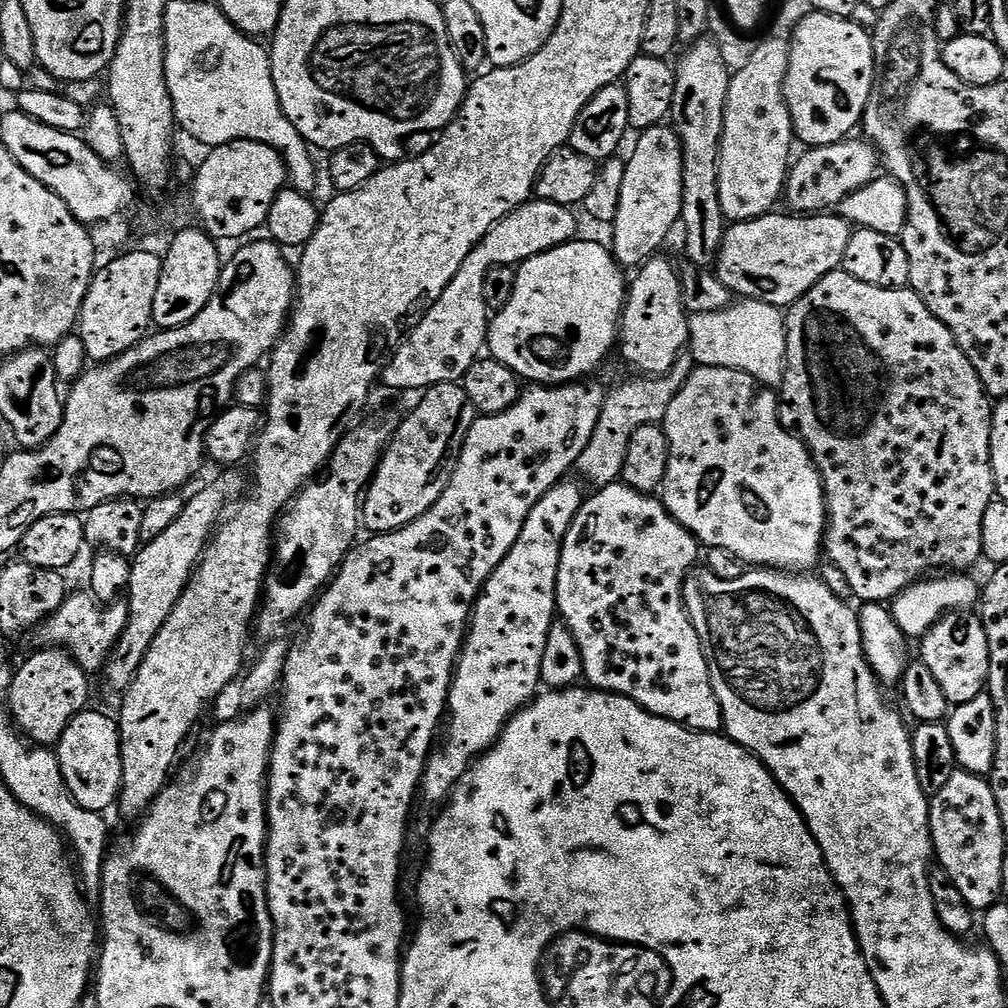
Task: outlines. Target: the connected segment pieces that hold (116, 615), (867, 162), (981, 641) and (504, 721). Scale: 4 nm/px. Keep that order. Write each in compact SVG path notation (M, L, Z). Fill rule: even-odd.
M73 591L62 606L49 616L38 629L41 645L55 646L72 655L80 664L82 671L89 674L103 673L108 655L119 642L122 630L126 630L128 621L128 605L124 602L103 605L95 596L87 591ZM85 592L85 593L84 593Z
M849 138L821 148L809 147L791 165L786 185L786 200L793 213L820 214L835 209L854 190L866 186L878 175L878 153L867 139Z
M972 610L945 612L940 621L919 641L918 659L934 673L938 686L946 693L949 705L970 702L985 691L990 670L990 654L984 623Z
M565 478L561 480L560 483L554 485L554 487L536 503L534 510L530 510L530 514L522 526L522 534L518 534L518 542L514 542L510 554L506 554L506 558L502 558L502 562L496 567L494 574L490 574L490 578L484 583L484 588L480 591L479 596L476 597L468 626L468 634L464 638L464 647L460 649L460 659L456 661L456 671L452 674L452 685L448 691L448 706L446 709L448 715L446 720L446 728L448 724L448 737L444 740L444 748L437 747L435 751L429 755L428 765L424 767L422 800L425 800L428 804L437 804L437 806L440 806L451 797L452 790L456 787L456 783L468 773L473 761L483 756L484 753L496 743L496 739L502 734L502 730L508 724L508 721L511 720L529 700L537 695L538 689L541 687L540 671L542 670L542 653L546 651L546 638L550 634L552 625L558 616L556 611L556 583L558 582L560 551L564 545L566 530L570 530L570 522L578 514L578 510L584 505L586 499L586 492L580 489L581 481L579 479L576 479L577 481L572 479L573 478Z

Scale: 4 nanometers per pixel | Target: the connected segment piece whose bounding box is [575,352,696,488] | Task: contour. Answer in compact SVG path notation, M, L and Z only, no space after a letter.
M683 352L676 359L671 370L663 376L634 376L634 379L618 385L613 391L611 389L605 395L598 426L595 427L590 442L576 460L575 471L596 488L615 483L623 475L626 448L633 431L643 425L663 423L666 411L695 366L691 353Z

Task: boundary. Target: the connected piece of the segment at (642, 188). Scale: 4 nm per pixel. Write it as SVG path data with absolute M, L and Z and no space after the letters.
M671 126L645 128L639 133L636 145L632 148L632 157L627 157L622 178L622 198L618 202L618 214L613 224L614 242L610 249L617 264L625 269L635 269L645 260L655 257L664 244L664 239L672 232L672 227L680 224L682 210L682 146L680 137Z

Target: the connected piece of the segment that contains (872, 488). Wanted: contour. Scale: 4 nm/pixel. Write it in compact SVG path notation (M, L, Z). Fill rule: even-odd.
M837 270L823 276L797 304L791 305L786 312L786 323L788 325L788 337L786 338L786 354L784 355L784 377L778 386L780 425L786 429L794 430L795 435L804 441L804 445L808 447L808 453L812 455L812 461L816 463L816 469L820 472L820 480L824 484L824 502L826 505L826 531L822 545L823 551L826 553L826 560L829 560L840 571L841 578L848 583L849 590L860 599L860 602L870 604L884 604L895 600L910 585L920 583L929 574L936 574L941 570L968 570L968 567L976 559L978 561L981 559L982 518L984 517L984 511L991 506L996 496L996 483L992 473L992 447L990 446L994 404L988 395L988 391L982 386L974 366L970 366L970 358L966 358L966 354L962 354L958 342L954 342L954 334L950 334L950 330L946 330L946 326L942 326L942 322L938 322L938 318L934 318L934 314L930 314L930 310L926 310L926 302L922 302L922 298L918 298L918 294L912 291L911 287L883 288L882 286L870 286L866 282L858 282L858 278L854 278L843 270Z

